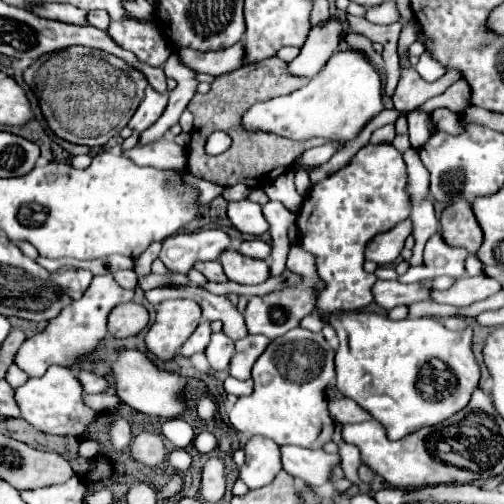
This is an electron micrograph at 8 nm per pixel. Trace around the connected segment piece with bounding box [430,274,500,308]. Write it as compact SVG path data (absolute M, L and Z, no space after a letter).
M480 274L474 278L464 276L448 290L432 290L430 296L434 296L434 302L438 304L450 304L456 308L464 308L464 306L470 306L474 302L480 302L492 296L498 290L500 290L500 284L494 278Z

